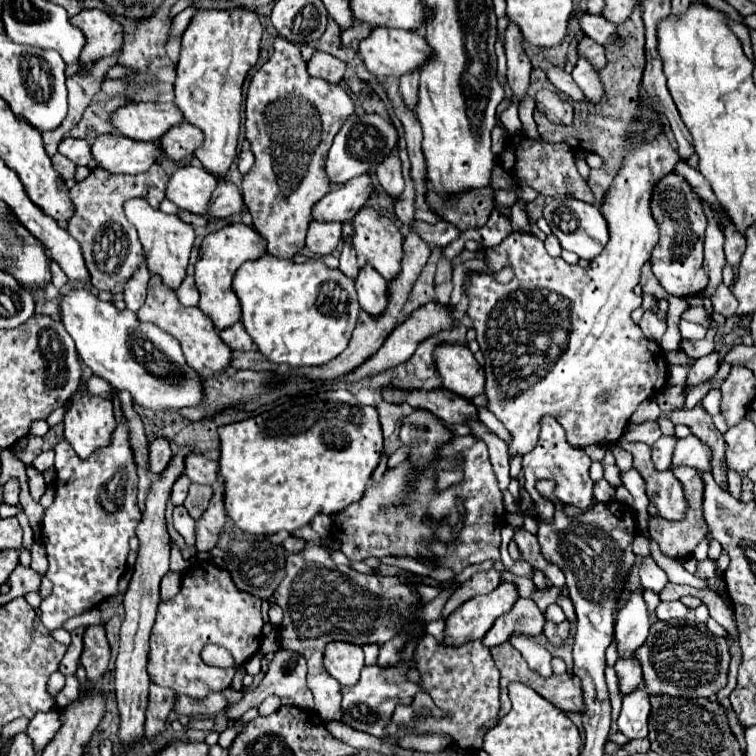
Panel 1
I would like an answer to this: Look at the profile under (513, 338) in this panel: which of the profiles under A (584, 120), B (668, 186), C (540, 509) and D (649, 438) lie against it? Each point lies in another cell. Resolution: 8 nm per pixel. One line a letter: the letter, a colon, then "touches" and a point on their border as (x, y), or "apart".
A: touches (623, 145)
B: touches (652, 213)
C: touches (561, 427)
D: touches (625, 430)

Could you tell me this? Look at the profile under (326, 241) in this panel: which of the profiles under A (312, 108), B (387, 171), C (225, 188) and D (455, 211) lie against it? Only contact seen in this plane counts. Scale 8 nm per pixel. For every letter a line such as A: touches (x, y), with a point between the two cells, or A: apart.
A: touches (306, 231)
B: apart
C: apart
D: apart

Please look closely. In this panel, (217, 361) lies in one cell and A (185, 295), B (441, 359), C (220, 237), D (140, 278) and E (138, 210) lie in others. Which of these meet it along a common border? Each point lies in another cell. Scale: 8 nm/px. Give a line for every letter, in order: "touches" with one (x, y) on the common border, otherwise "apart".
A: touches (181, 303)
B: apart
C: touches (208, 317)
D: touches (146, 294)
E: touches (163, 281)

